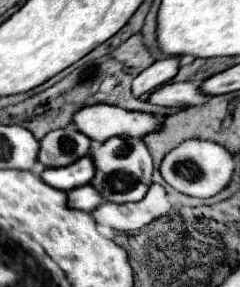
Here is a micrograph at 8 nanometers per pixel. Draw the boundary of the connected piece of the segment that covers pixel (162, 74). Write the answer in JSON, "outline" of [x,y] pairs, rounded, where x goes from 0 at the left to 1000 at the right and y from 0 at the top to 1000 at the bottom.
{"outline":[[[692,199],[675,213],[650,213],[642,226],[600,240],[558,275],[558,289],[550,289],[558,338],[592,338],[592,331],[650,317],[658,303],[692,296],[692,282],[708,282],[733,254],[742,254],[742,206],[733,199]]]}

